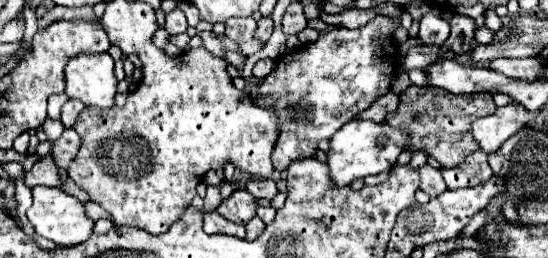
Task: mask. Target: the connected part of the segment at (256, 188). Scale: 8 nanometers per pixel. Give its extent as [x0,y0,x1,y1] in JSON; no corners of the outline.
[246,178,278,200]

